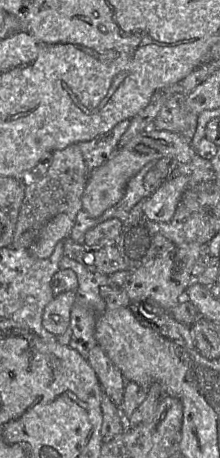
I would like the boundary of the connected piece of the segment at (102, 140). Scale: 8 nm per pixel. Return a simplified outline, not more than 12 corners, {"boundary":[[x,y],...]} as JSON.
{"boundary":[[123,120],[77,143],[88,170],[105,163],[130,126]]}

